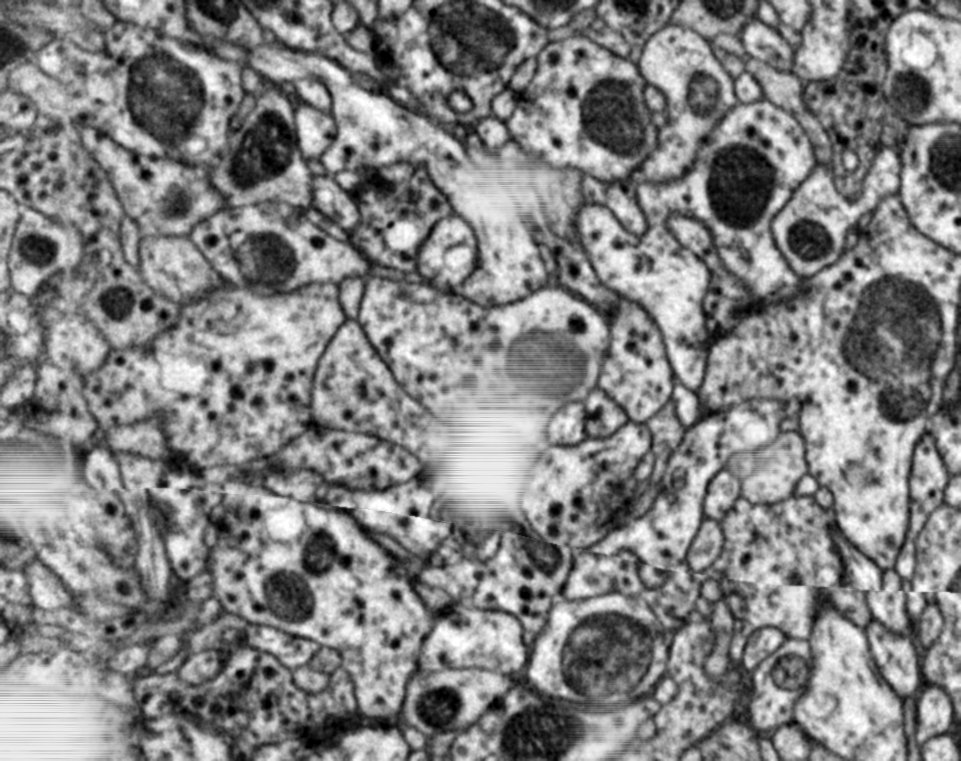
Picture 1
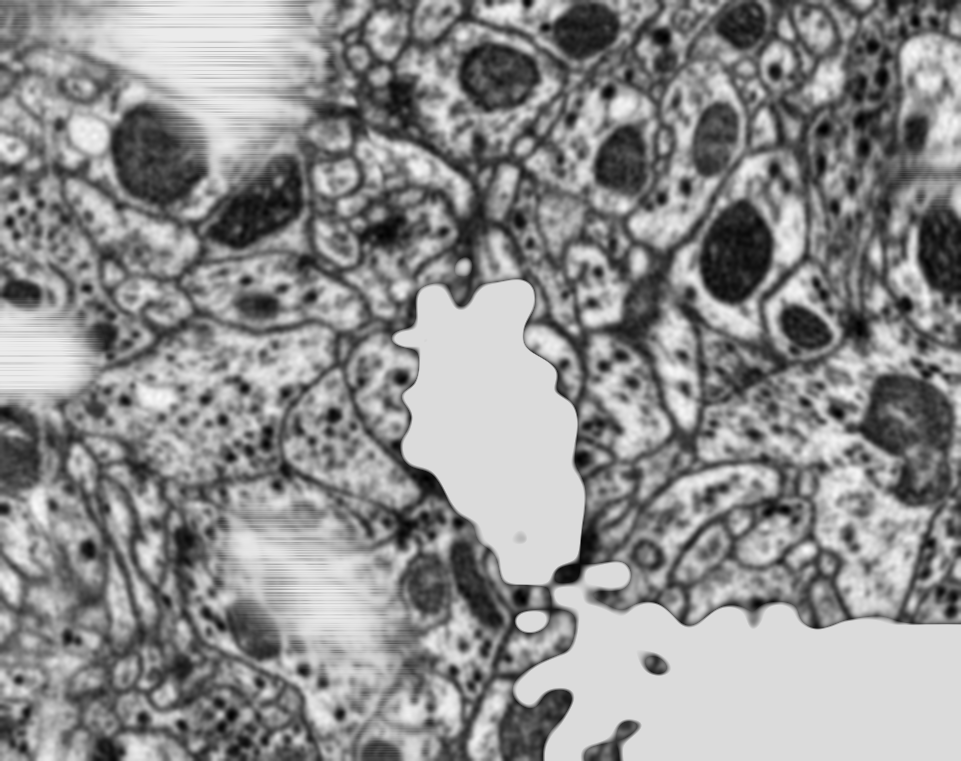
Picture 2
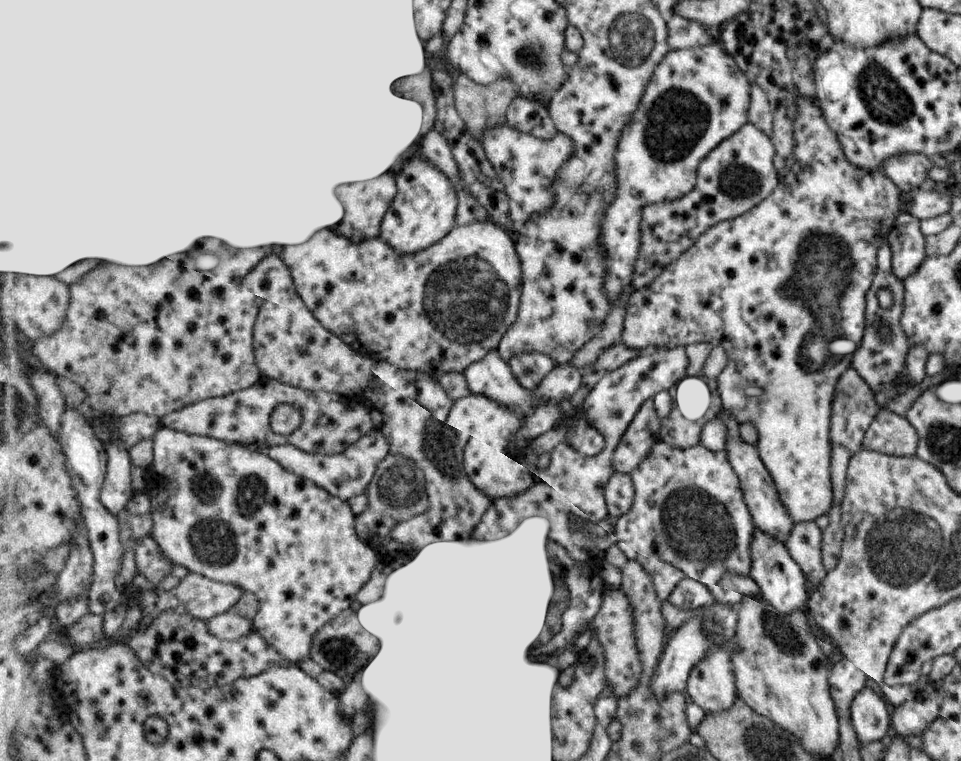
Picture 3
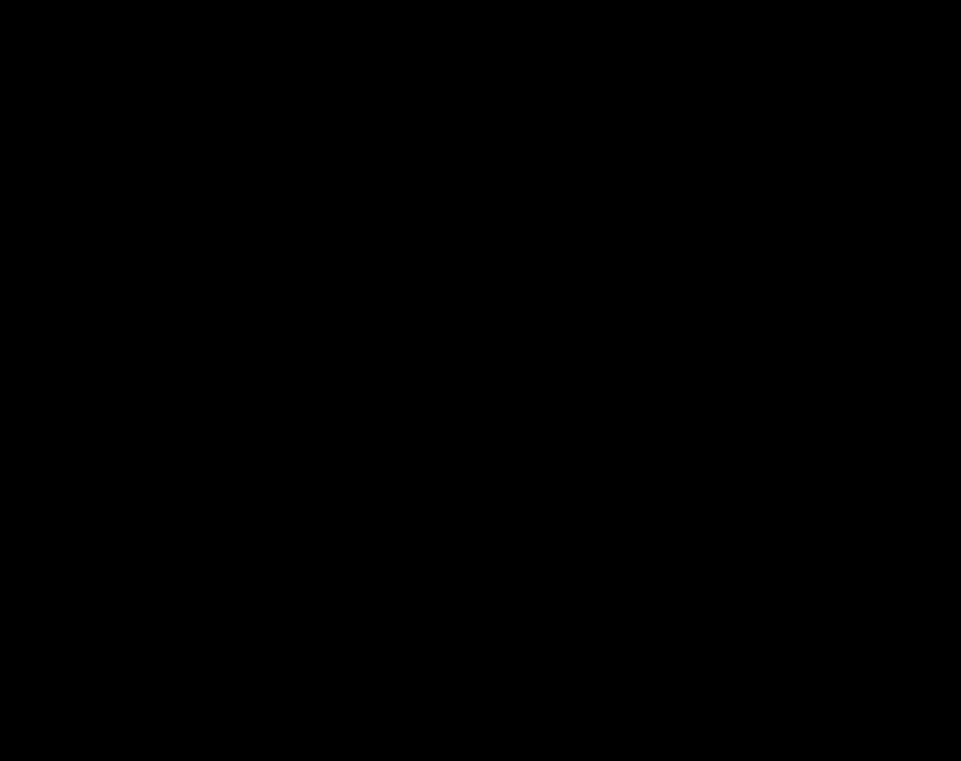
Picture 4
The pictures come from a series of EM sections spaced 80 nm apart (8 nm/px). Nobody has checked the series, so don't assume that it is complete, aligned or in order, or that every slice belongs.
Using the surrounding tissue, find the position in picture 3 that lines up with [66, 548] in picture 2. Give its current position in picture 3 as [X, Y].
[24, 498]

